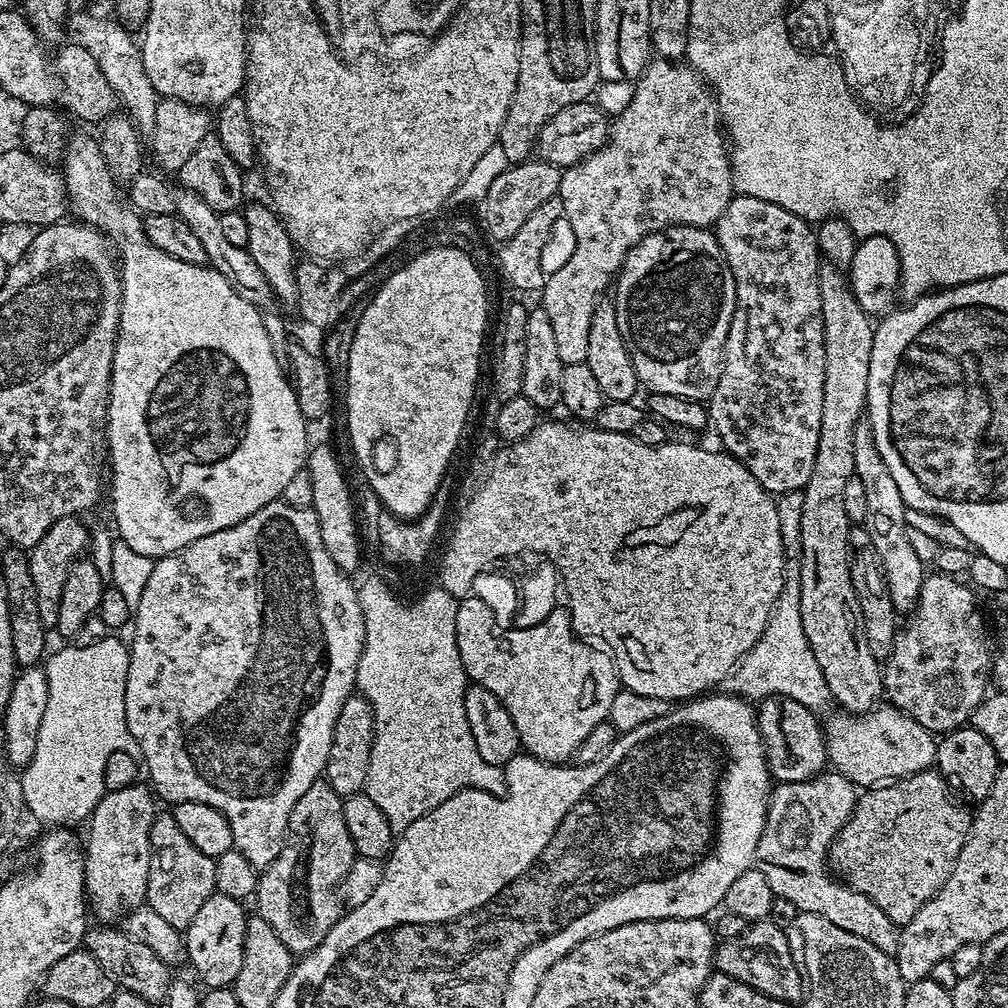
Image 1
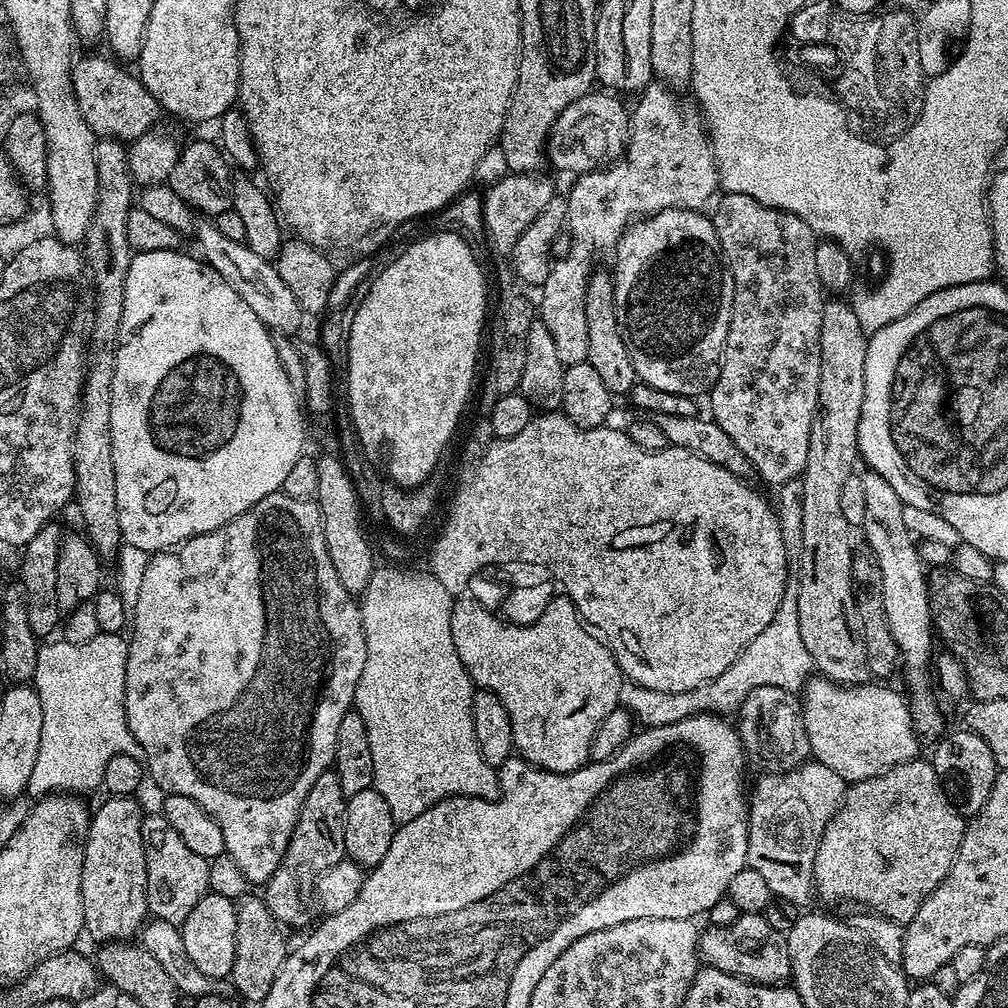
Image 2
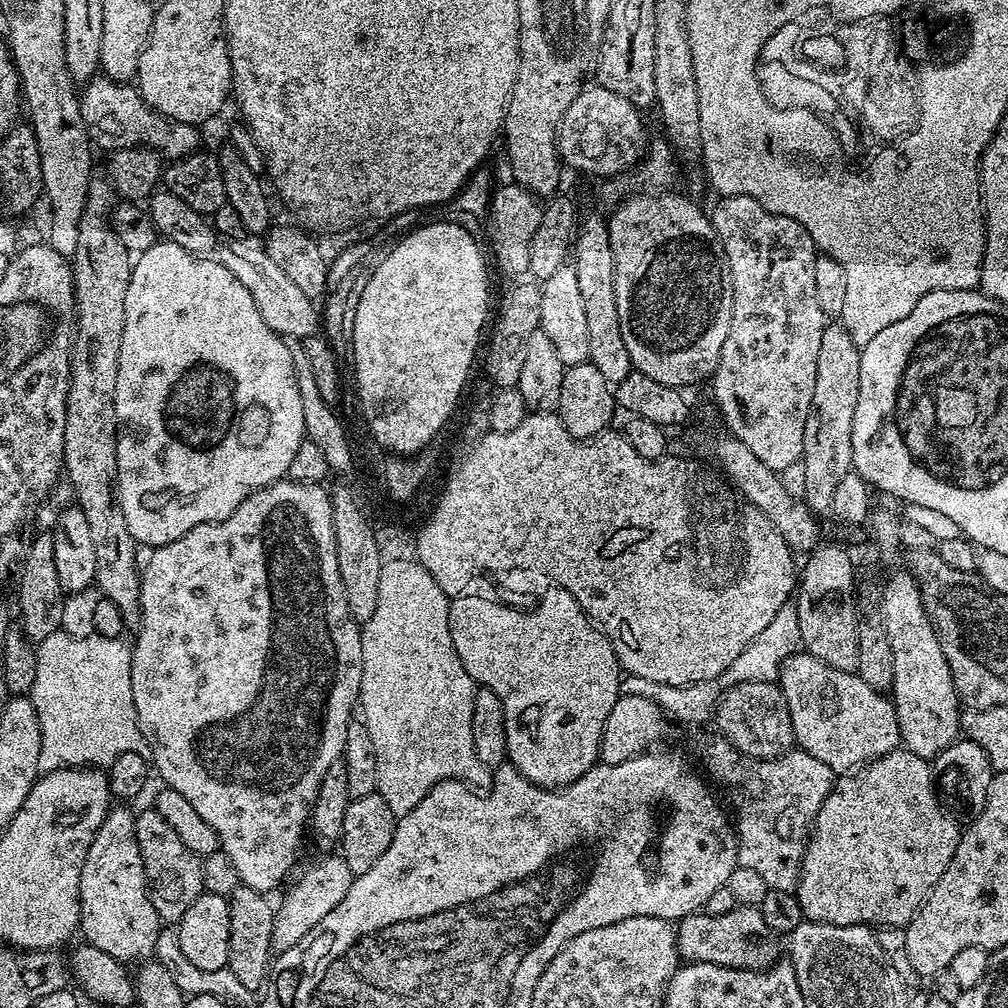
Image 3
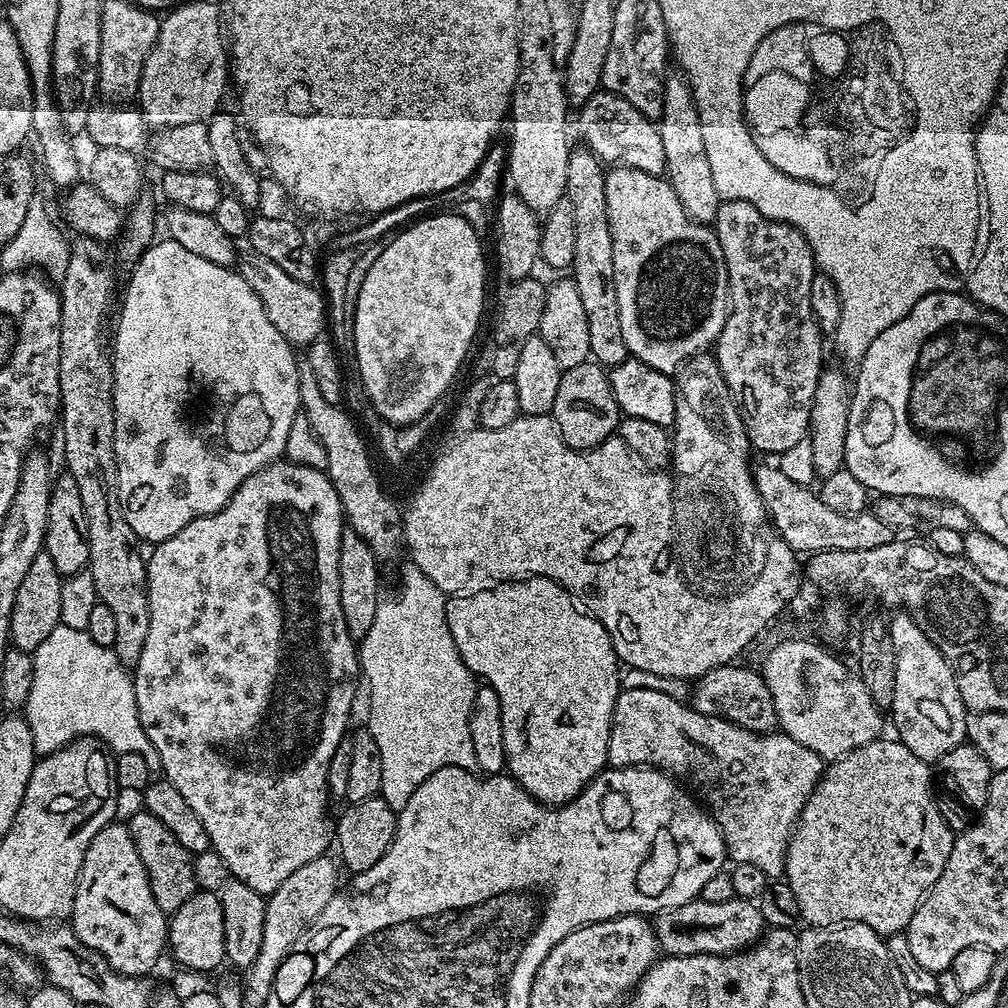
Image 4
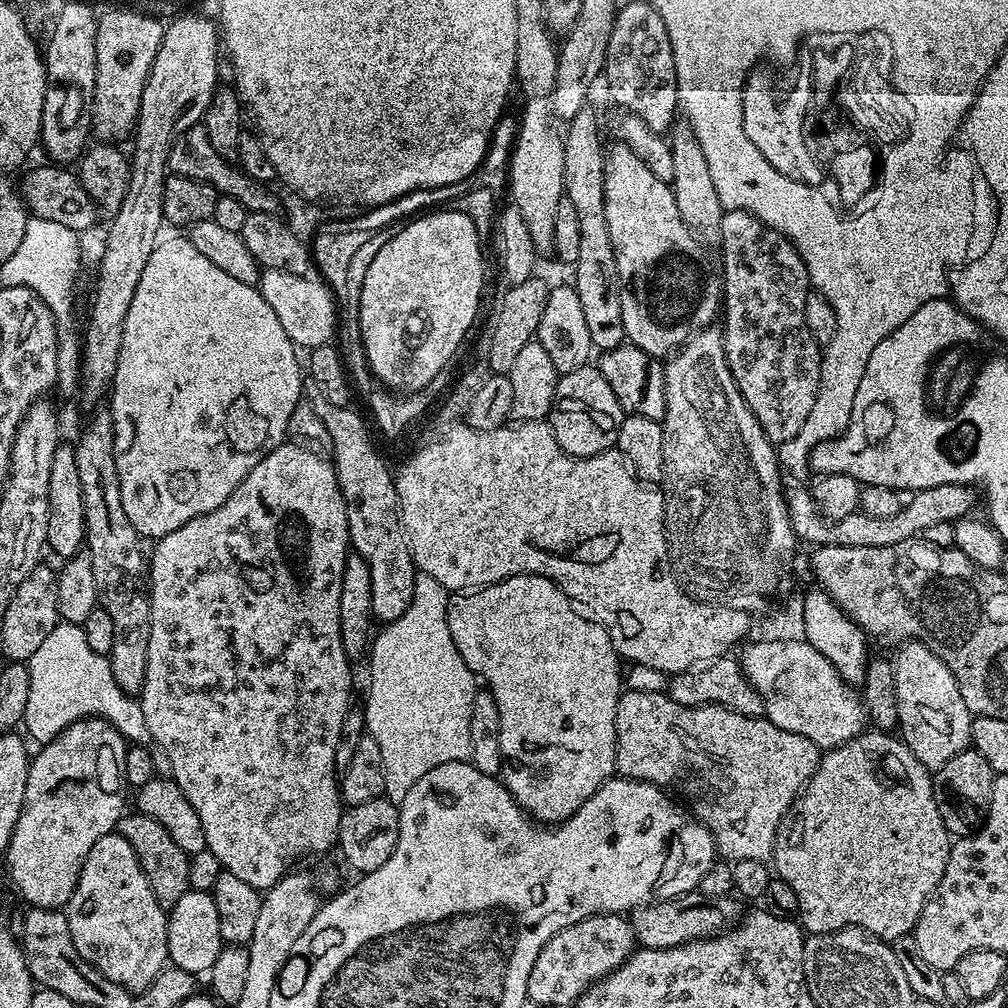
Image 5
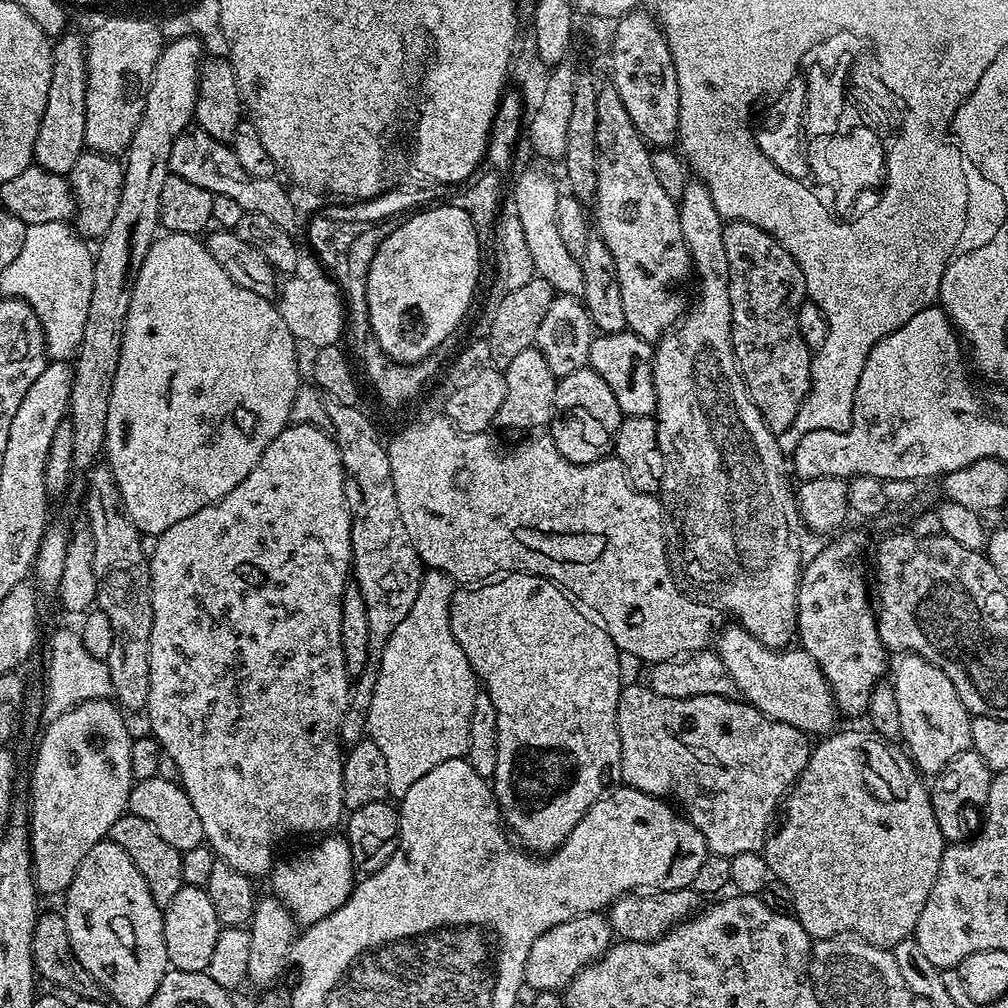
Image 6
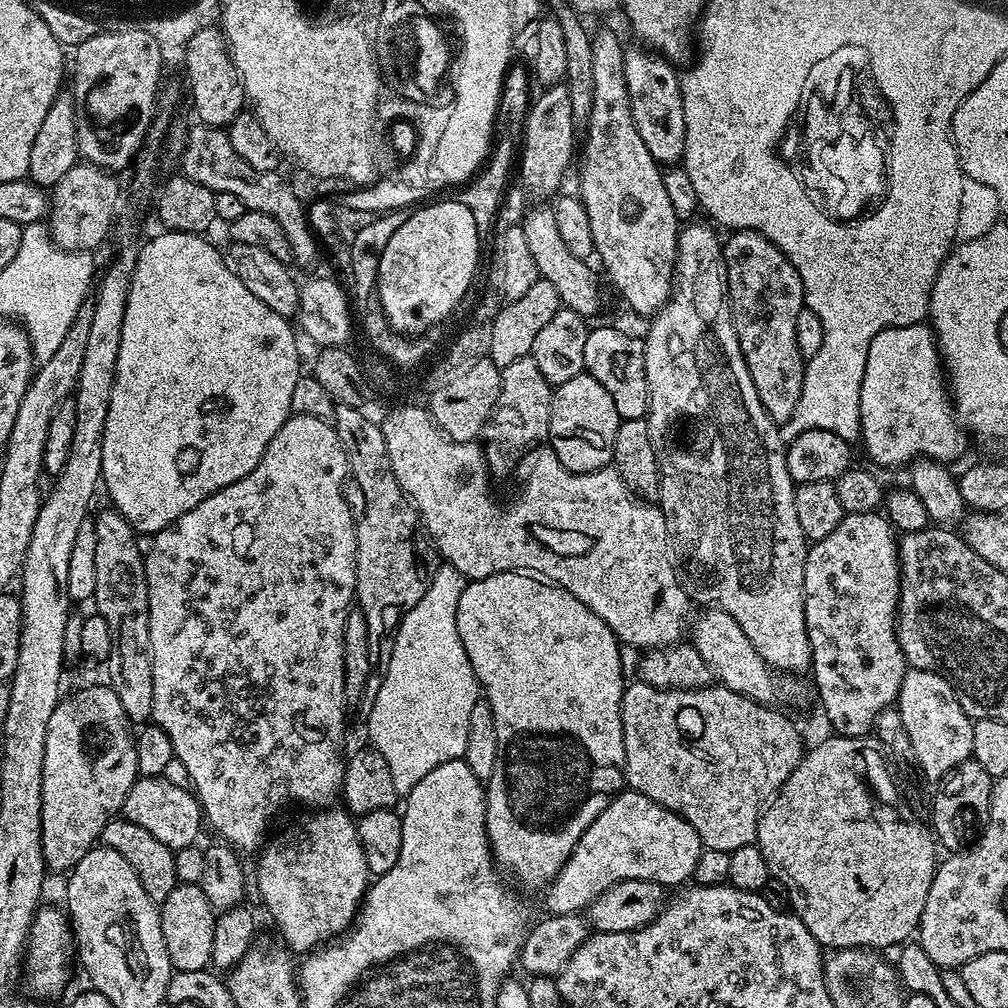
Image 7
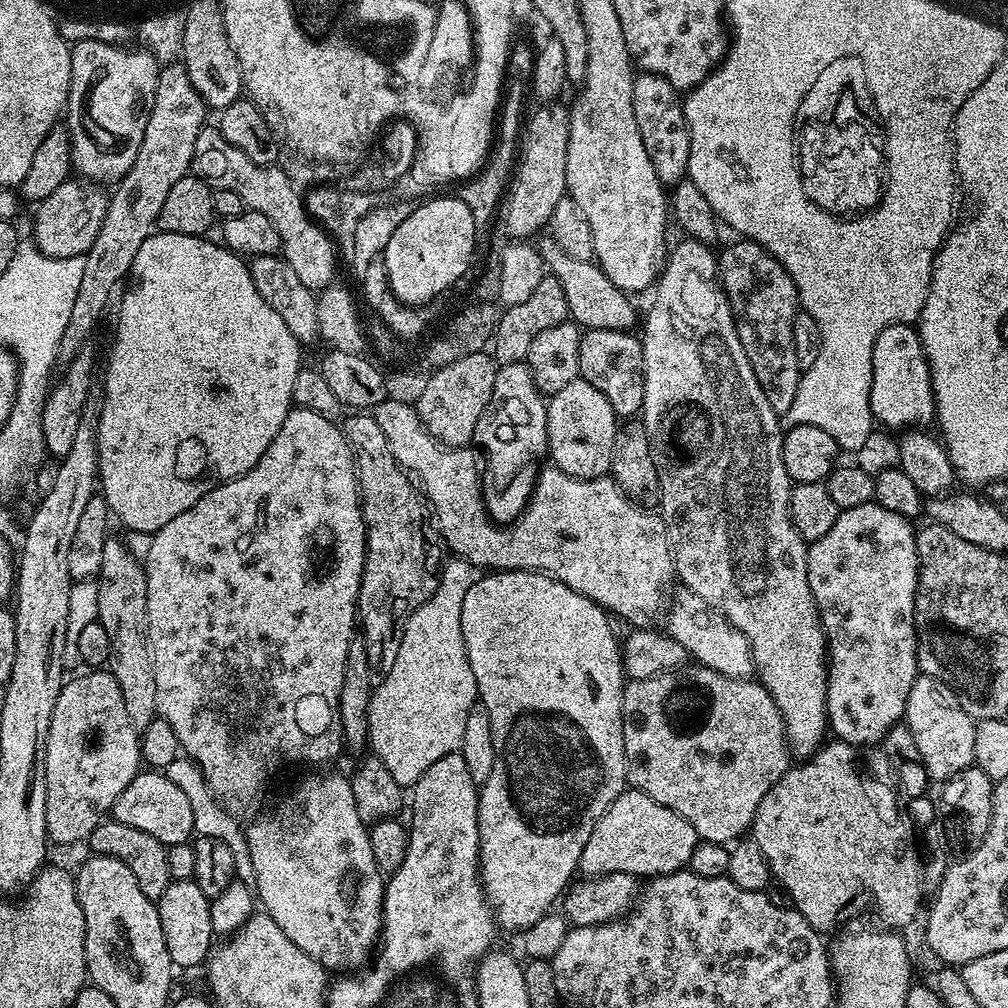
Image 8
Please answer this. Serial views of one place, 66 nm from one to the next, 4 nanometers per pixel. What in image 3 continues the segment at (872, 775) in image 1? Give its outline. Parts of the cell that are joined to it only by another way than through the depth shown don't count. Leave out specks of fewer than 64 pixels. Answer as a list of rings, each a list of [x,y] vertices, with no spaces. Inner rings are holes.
[[[797,650],[781,664],[778,683],[790,710],[790,722],[796,734],[795,743],[801,744],[799,747],[803,751],[818,758],[818,762],[826,762],[833,774],[851,773],[901,747],[896,705],[885,693],[871,688],[856,672],[843,672],[822,662],[822,658],[814,658],[814,654]]]

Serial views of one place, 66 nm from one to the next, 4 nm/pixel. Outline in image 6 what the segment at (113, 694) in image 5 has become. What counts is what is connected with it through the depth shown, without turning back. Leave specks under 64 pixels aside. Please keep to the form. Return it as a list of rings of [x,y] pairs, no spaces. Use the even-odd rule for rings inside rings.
[[[60,628],[48,640],[48,665],[44,668],[48,681],[44,684],[45,721],[66,714],[83,700],[103,700],[112,696],[112,683],[107,663],[91,655],[82,644],[79,631]]]

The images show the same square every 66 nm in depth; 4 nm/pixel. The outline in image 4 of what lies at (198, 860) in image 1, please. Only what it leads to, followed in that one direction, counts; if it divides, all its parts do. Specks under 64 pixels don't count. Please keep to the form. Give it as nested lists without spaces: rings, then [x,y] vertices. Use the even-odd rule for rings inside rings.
[[[146,810],[139,811],[127,817],[130,838],[134,838],[134,850],[138,850],[138,858],[142,858],[142,866],[146,870],[154,902],[158,902],[158,910],[171,914],[178,910],[178,906],[190,902],[198,890],[194,882],[193,853],[188,852],[186,846],[182,846],[182,842],[170,834],[170,829],[159,818],[154,818],[154,814]]]

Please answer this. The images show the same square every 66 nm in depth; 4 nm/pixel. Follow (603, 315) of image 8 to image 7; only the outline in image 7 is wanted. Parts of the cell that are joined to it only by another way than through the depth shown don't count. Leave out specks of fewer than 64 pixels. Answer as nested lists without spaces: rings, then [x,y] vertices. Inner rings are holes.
[[[551,206],[545,208],[532,208],[522,219],[522,227],[526,234],[526,243],[530,246],[530,255],[534,263],[538,265],[540,279],[550,282],[554,290],[558,290],[558,298],[561,305],[574,310],[585,318],[592,318],[592,315],[600,308],[600,284],[592,273],[592,264],[587,260],[574,258],[570,250],[566,250],[565,244],[558,226],[554,226],[554,210]]]

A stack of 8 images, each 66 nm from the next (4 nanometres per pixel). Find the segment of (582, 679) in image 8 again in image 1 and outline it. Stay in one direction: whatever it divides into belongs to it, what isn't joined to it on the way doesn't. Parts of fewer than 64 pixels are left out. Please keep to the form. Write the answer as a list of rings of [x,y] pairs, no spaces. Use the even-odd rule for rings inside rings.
[[[469,594],[458,603],[454,632],[458,638],[458,654],[462,654],[462,666],[469,681],[490,690],[490,694],[503,702],[510,718],[514,718],[514,726],[518,726],[520,747],[527,755],[545,760],[547,764],[564,764],[575,757],[586,734],[590,734],[594,726],[607,721],[610,702],[614,702],[614,694],[618,690],[590,690],[580,694],[574,690],[574,678],[570,674],[572,670],[566,668],[572,668],[572,640],[577,635],[572,629],[571,613],[565,607],[557,606],[545,620],[532,628],[512,627],[501,630],[497,629],[494,616],[486,603]]]

